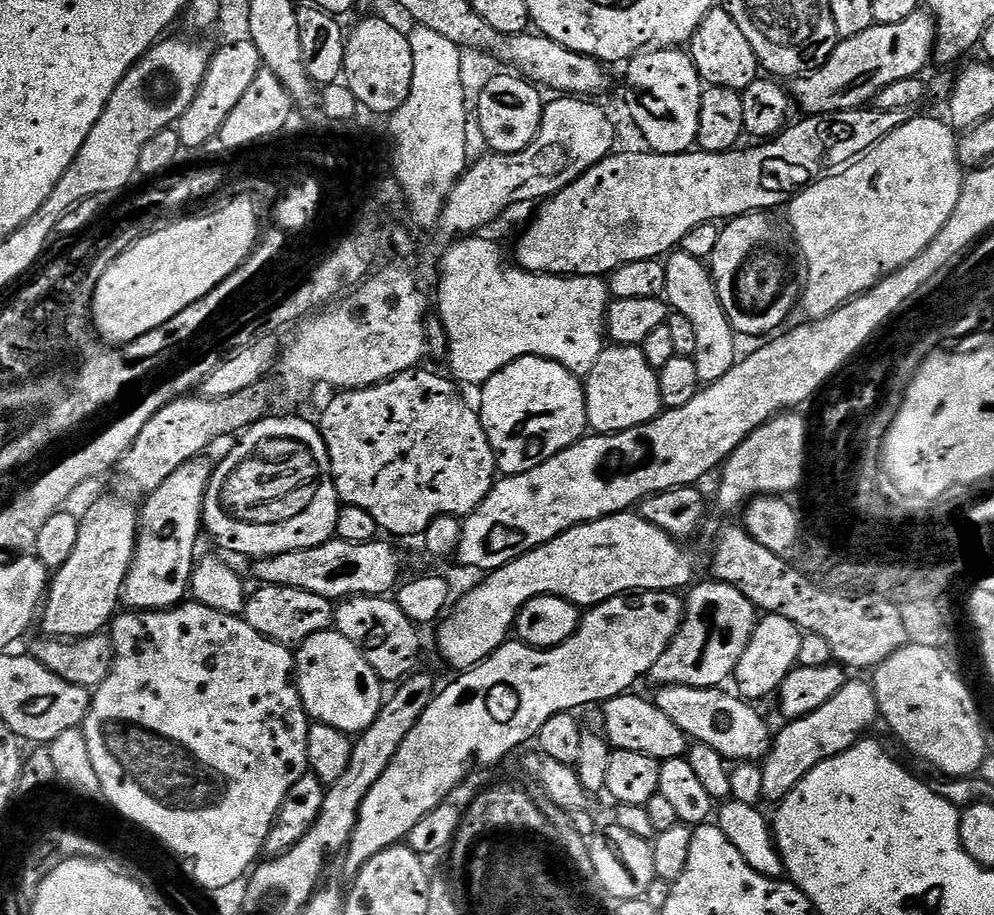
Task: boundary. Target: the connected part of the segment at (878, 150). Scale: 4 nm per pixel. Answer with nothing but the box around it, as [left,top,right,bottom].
[786,115,966,321]

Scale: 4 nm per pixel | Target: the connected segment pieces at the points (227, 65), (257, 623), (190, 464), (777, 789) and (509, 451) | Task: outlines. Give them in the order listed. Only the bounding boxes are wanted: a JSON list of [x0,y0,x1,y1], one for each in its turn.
[[174,38,262,150],[243,584,334,646],[122,458,213,612],[762,679,879,806],[479,356,589,476]]

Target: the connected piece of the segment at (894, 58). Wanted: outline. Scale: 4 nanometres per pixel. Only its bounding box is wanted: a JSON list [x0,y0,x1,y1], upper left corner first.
[790,10,936,116]

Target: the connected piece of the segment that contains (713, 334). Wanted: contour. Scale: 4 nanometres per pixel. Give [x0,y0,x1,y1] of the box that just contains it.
[663,250,738,386]

